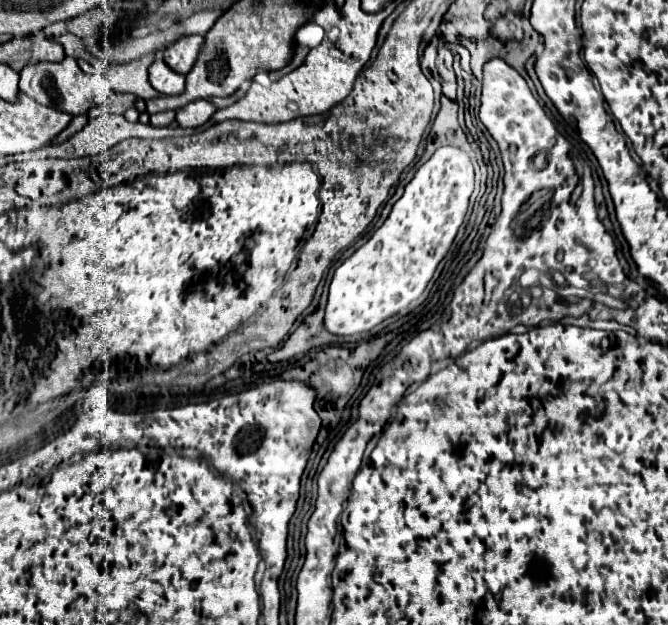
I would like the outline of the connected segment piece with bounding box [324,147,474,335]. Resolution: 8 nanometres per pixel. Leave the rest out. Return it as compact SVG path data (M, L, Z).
M440 147L440 149L436 149L436 153L418 169L416 177L406 185L404 195L394 203L392 213L390 213L390 217L384 221L384 225L382 225L380 229L376 229L374 235L372 235L372 239L368 239L358 251L354 251L354 255L350 255L350 257L336 269L334 279L332 279L332 285L330 285L330 293L328 293L328 305L326 305L326 317L324 317L326 329L328 329L330 333L334 333L334 335L354 335L354 333L370 331L370 329L374 329L378 323L382 323L384 319L396 315L396 313L402 311L406 305L410 305L414 299L418 299L418 297L422 295L422 291L426 289L428 281L432 279L432 275L434 275L434 271L436 271L436 267L438 267L438 263L444 259L444 255L448 253L448 249L450 249L450 245L452 245L452 241L454 241L454 237L456 237L456 233L458 233L458 229L460 229L460 225L462 225L462 221L464 221L464 215L466 215L466 209L468 209L468 199L470 199L472 191L474 191L474 167L472 167L470 157L468 157L464 151L456 149L456 147Z

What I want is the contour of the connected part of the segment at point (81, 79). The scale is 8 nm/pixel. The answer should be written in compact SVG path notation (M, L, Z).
M66 57L60 63L38 63L28 65L20 73L18 87L22 93L26 93L30 99L38 101L40 105L46 105L50 109L60 109L62 113L70 113L72 117L88 113L92 107L104 105L108 99L108 83L96 75L86 75L78 67L76 59Z

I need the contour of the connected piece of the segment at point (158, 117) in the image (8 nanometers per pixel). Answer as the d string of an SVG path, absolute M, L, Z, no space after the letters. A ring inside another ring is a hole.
M160 111L156 115L150 115L150 123L154 127L166 127L174 121L174 117L176 117L176 111Z

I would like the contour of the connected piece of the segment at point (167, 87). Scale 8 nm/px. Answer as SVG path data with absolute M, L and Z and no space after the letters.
M156 57L150 65L148 81L162 95L180 95L184 91L184 75L174 73L162 57Z

